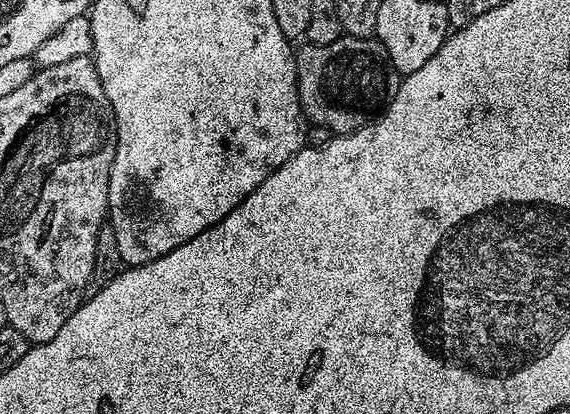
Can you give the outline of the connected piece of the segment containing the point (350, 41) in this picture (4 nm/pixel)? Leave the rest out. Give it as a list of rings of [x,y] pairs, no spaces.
[[[344,34],[337,42],[302,47],[295,52],[295,81],[299,104],[311,124],[329,126],[333,134],[356,132],[391,105],[401,77],[378,40]]]

